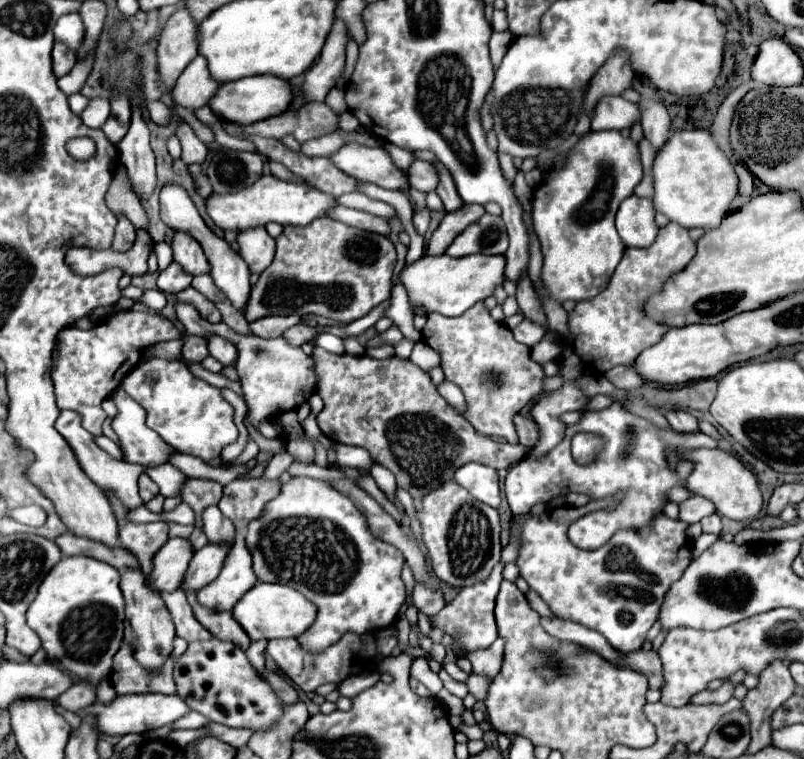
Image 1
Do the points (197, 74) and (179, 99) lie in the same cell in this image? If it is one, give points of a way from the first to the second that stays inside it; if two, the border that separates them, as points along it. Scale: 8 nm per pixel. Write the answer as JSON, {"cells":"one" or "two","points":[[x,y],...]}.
{"cells":"one","points":[[186,85]]}

